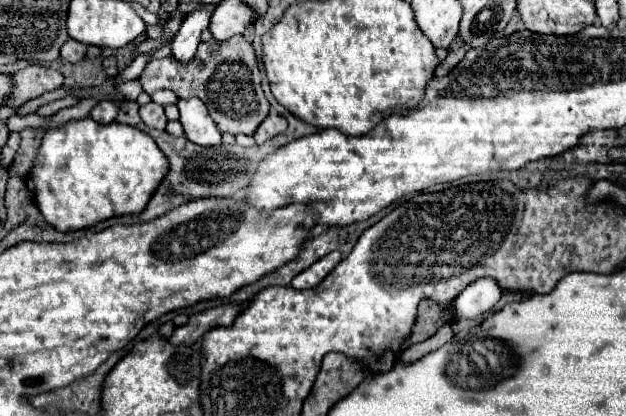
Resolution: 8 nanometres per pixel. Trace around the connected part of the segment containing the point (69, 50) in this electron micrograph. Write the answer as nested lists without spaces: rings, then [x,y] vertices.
[[[67,39],[65,45],[61,47],[61,59],[65,61],[71,61],[71,63],[77,63],[85,57],[85,51],[87,51],[87,45],[75,41],[75,39]]]

